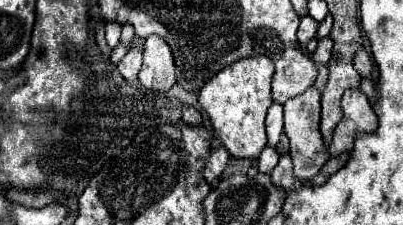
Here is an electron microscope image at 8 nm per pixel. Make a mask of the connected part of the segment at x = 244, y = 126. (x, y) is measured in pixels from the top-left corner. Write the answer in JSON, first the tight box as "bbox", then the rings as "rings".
{"bbox":[198,57,274,159],"rings":[[[246,57],[226,65],[198,91],[198,103],[212,121],[216,137],[234,157],[258,159],[266,147],[266,111],[272,105],[270,81],[274,75],[274,63],[270,57]]]}

